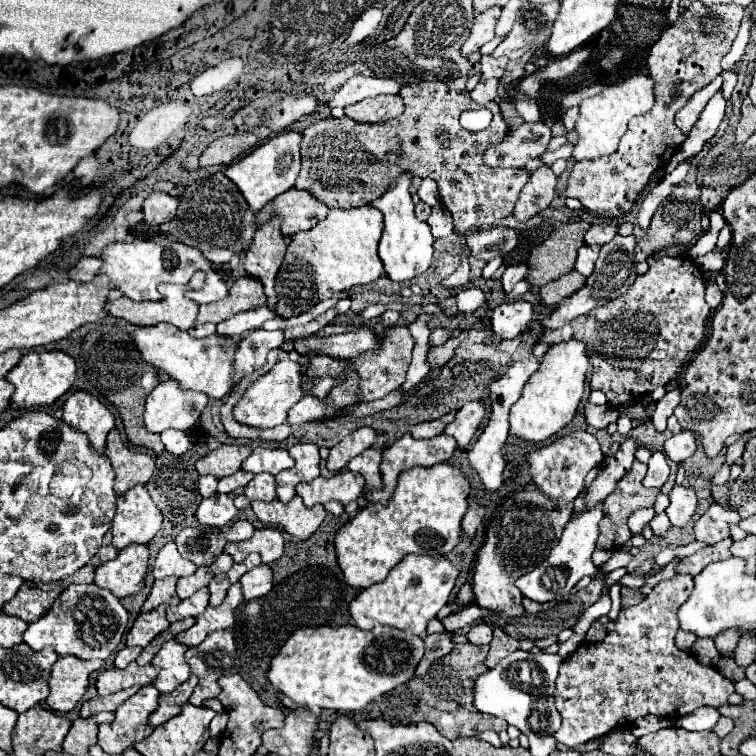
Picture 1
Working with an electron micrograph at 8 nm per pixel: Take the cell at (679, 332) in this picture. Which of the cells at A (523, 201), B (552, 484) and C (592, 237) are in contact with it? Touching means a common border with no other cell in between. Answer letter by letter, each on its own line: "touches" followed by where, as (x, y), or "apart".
A: apart
B: apart
C: apart

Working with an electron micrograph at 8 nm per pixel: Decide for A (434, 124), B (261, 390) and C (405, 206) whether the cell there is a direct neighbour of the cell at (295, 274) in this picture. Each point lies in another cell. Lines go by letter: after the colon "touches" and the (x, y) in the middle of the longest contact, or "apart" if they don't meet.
A: touches (349, 208)
B: apart
C: touches (381, 231)

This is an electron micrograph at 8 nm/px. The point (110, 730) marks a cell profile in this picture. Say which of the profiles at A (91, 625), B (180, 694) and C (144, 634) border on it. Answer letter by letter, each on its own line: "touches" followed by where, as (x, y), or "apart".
A: apart
B: touches (152, 712)
C: apart

